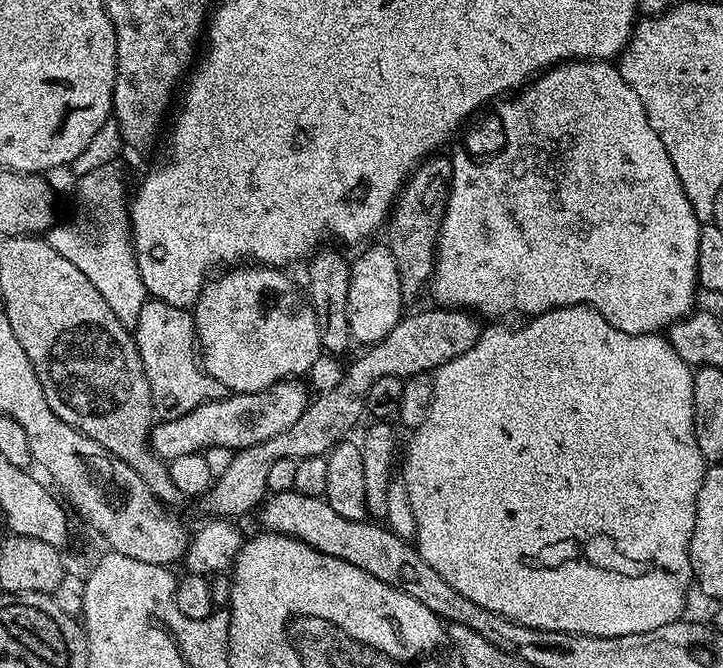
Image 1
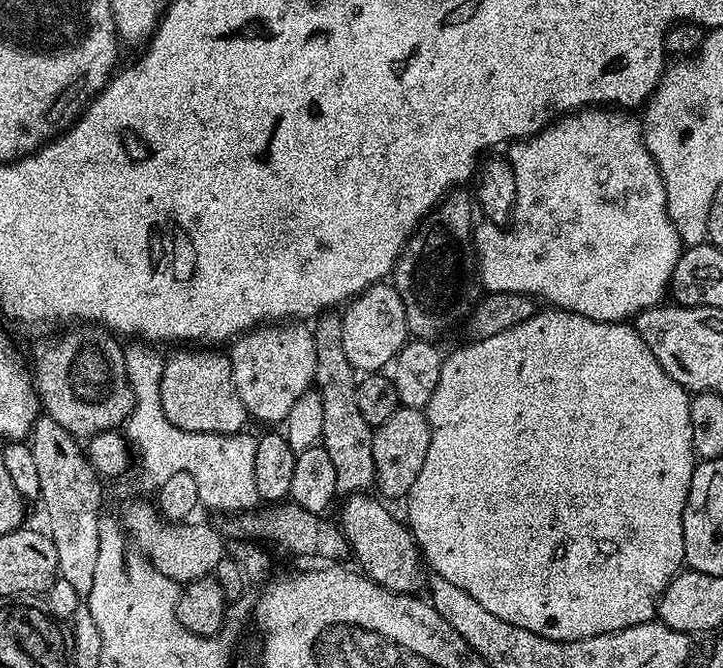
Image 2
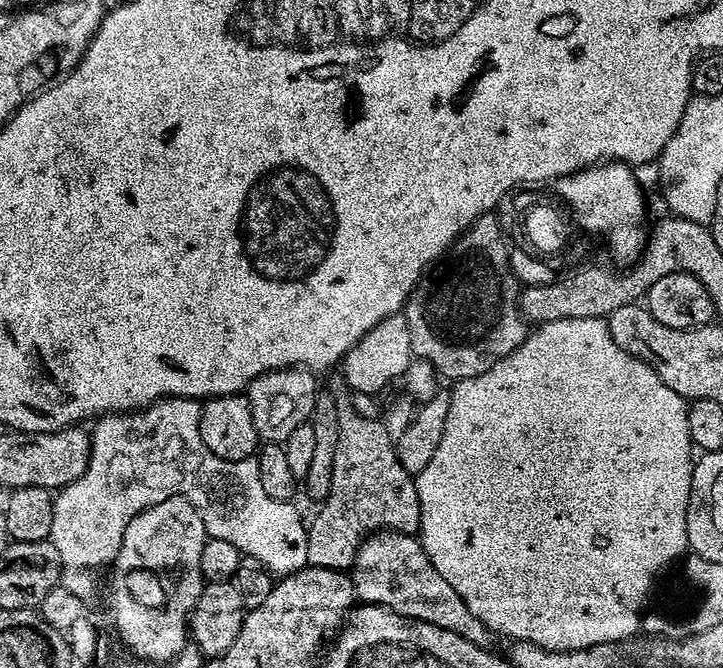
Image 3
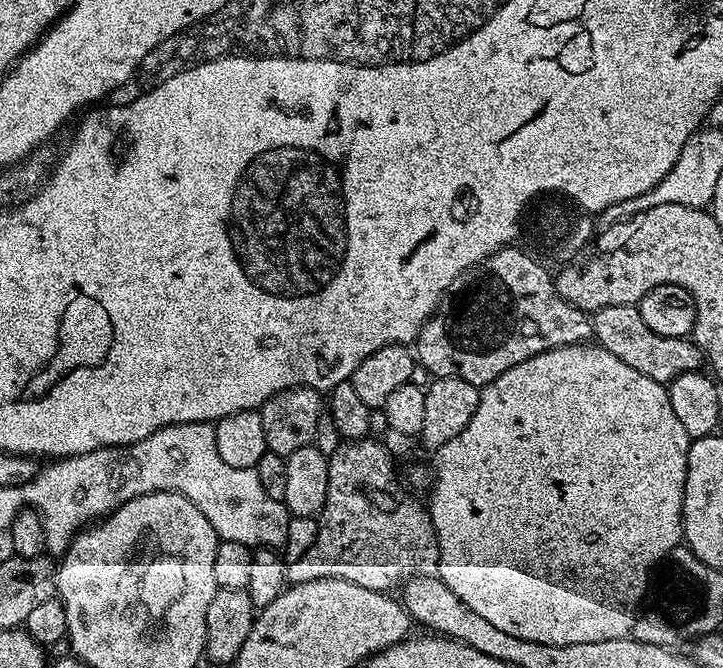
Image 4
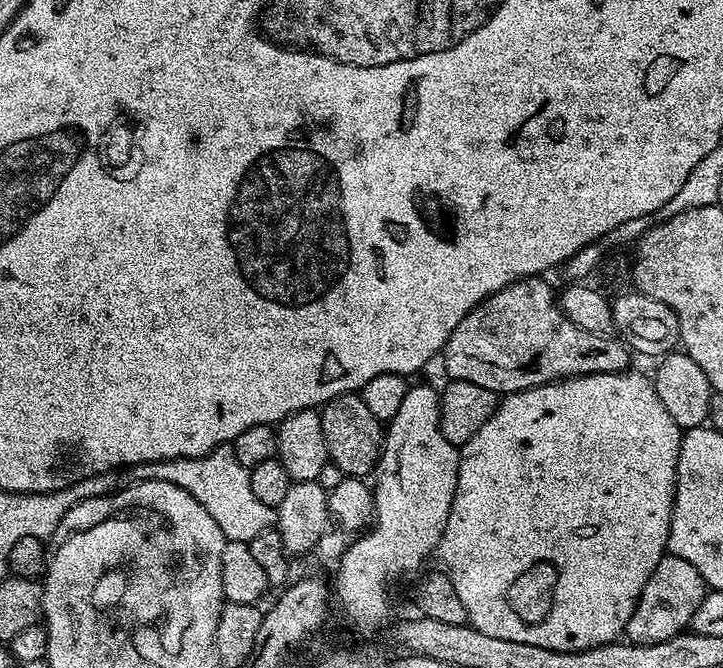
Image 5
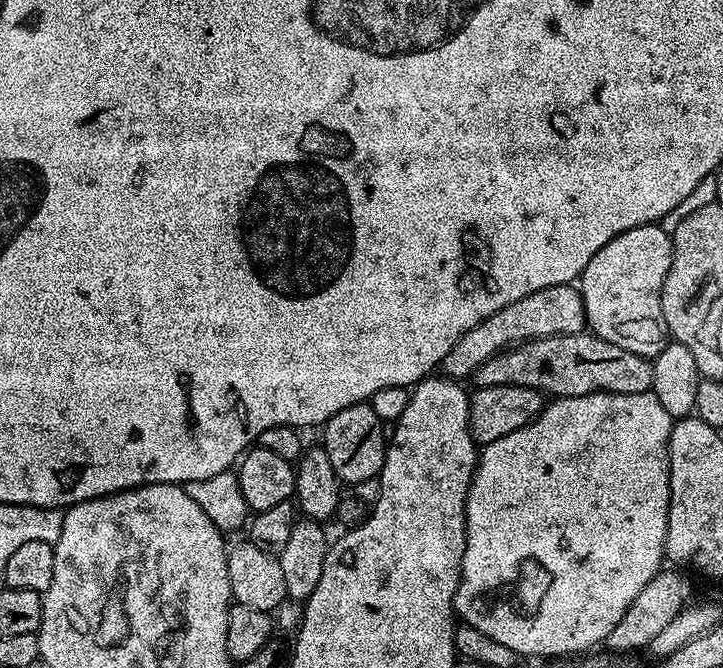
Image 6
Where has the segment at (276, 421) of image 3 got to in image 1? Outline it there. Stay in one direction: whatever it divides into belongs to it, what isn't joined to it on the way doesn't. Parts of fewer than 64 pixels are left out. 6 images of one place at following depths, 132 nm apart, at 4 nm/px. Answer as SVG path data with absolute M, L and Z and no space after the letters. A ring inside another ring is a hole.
M236 266L231 270L224 270L219 273L220 277L209 279L200 291L199 296L194 300L194 319L196 321L196 343L198 345L199 355L202 357L202 367L205 372L209 372L229 393L233 392L257 392L266 390L274 386L279 380L289 378L300 378L311 373L314 362L322 354L320 339L318 338L318 326L314 318L312 304L303 291L296 289L296 284L287 275L287 271L278 268L269 268L267 266Z

